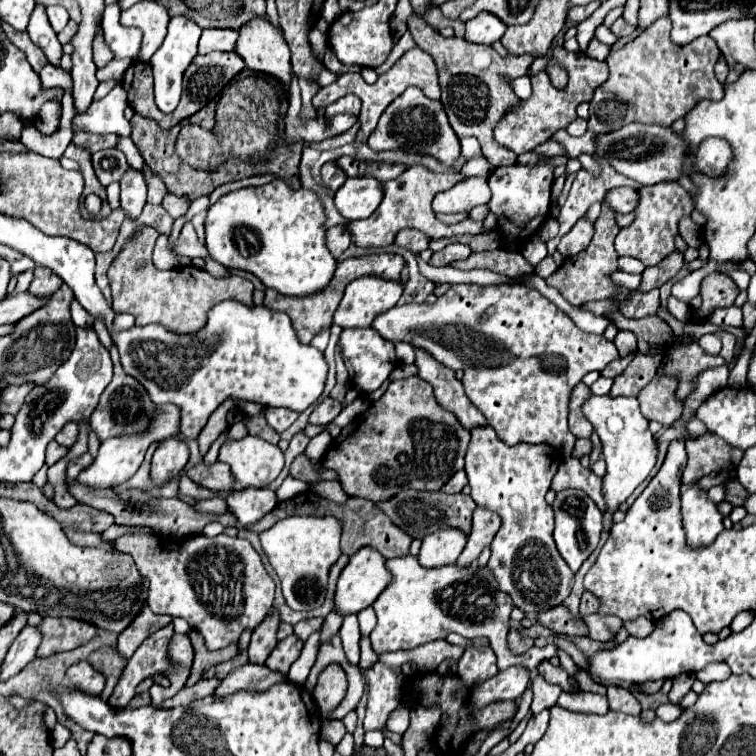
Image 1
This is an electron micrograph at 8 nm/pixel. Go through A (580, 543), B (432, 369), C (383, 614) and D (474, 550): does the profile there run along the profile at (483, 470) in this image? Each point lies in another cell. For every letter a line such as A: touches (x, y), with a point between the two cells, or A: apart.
A: touches (555, 543)
B: touches (478, 426)
C: touches (499, 585)
D: touches (498, 515)

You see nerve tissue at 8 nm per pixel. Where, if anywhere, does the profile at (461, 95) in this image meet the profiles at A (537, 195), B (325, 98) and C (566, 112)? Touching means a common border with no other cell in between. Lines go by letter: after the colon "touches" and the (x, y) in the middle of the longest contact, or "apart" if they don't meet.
A: touches (505, 165)
B: touches (436, 69)
C: touches (494, 128)

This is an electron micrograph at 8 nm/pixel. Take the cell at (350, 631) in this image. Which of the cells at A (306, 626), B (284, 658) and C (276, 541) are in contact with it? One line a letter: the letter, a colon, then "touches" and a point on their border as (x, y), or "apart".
A: apart
B: apart
C: apart

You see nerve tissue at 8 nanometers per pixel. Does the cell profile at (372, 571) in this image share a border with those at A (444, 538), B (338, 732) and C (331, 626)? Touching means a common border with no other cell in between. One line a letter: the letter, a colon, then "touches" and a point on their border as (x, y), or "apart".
A: apart
B: apart
C: touches (339, 611)

